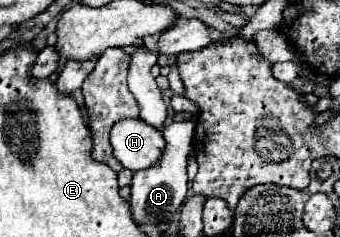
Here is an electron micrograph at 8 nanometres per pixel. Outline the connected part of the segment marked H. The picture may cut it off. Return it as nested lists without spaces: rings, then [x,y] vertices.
[[[124,118],[116,122],[110,134],[110,142],[114,156],[122,162],[124,168],[132,172],[158,164],[166,148],[162,132],[148,126],[140,118]]]

